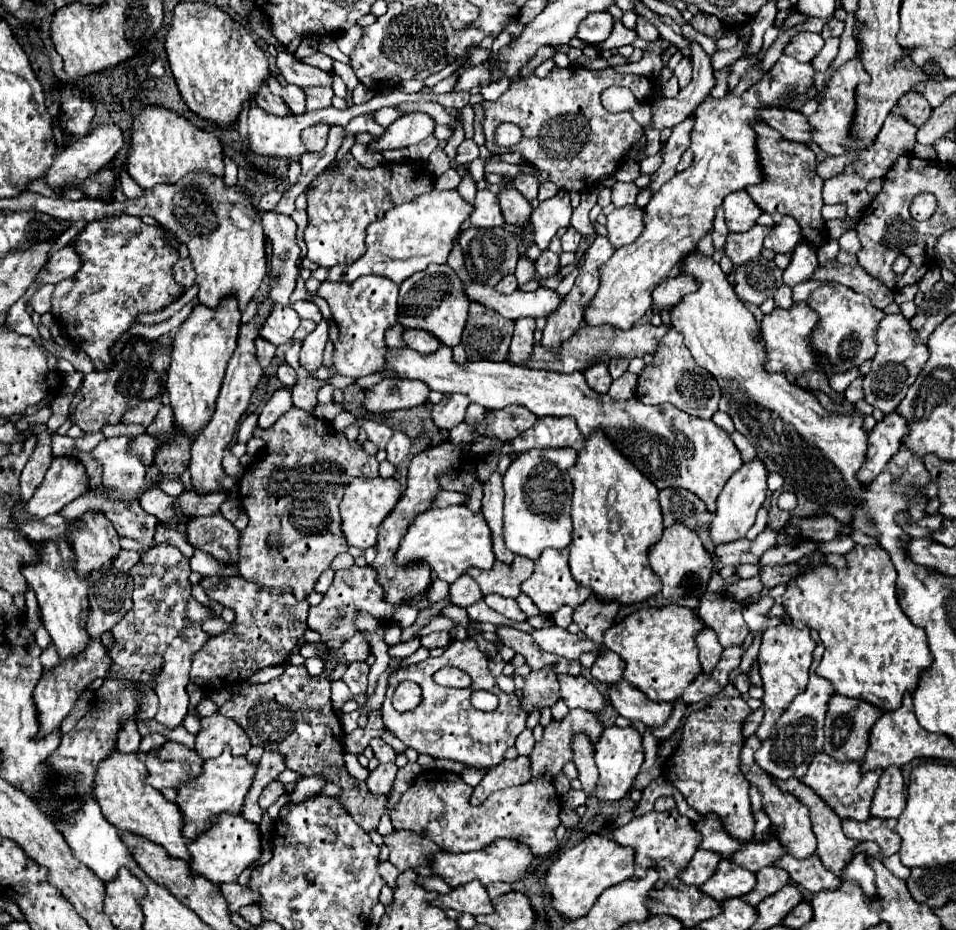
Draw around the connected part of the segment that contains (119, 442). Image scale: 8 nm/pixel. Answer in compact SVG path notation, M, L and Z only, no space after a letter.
M120 435L102 439L90 455L102 467L100 487L112 491L120 501L138 501L146 487L146 465L132 455L134 437Z

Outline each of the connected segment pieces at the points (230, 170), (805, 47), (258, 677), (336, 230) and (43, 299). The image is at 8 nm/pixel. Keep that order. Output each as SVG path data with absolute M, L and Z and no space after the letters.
M224 157L224 165L225 165L225 174L224 174L224 183L226 186L232 186L237 183L238 178L238 167L234 163L234 161L229 157Z
M800 31L784 47L784 55L790 55L798 61L812 61L820 53L822 45L824 45L824 39L820 37L820 33Z
M284 665L270 666L255 672L247 681L249 684L263 684L277 678L284 671Z
M350 153L332 169L324 171L312 183L314 191L308 195L308 227L304 239L308 245L308 259L320 267L350 265L366 253L366 227L380 219L388 209L412 201L414 197L432 189L432 179L420 165L384 163L374 169L364 169Z
M46 283L38 289L38 293L34 297L28 299L28 303L34 307L34 311L38 311L40 315L50 311L50 301L52 301L52 291L54 291L54 283Z

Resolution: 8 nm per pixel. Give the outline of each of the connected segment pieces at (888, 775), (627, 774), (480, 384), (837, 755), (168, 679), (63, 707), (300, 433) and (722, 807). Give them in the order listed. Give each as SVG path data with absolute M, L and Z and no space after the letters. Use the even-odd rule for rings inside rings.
M892 765L880 777L878 791L872 801L872 815L880 819L898 819L906 807L906 793L904 793L904 777L900 767Z
M608 727L604 729L600 741L596 743L596 767L600 771L600 781L596 787L596 797L598 799L608 799L608 801L616 801L622 799L634 785L636 775L640 773L640 767L644 763L644 747L642 747L642 735L632 729L632 727Z
M442 347L430 355L420 355L412 349L390 349L390 365L386 365L386 369L394 369L400 379L424 381L432 391L440 391L444 395L462 393L470 397L472 403L486 409L524 405L536 417L574 417L584 439L588 439L596 429L602 431L608 441L658 489L684 487L696 493L710 511L716 509L716 497L722 493L724 483L730 479L734 469L742 465L740 451L732 443L730 435L714 421L688 415L674 405L644 405L636 397L614 401L610 395L594 393L580 371L566 375L520 367L508 361L468 361L466 365L456 365L452 363L450 347Z
M834 695L830 699L830 709L826 715L826 725L824 725L824 753L832 755L838 761L860 761L866 755L868 749L868 739L870 739L870 729L882 715L882 709L876 705L862 701L862 699L850 699L846 695Z
M188 625L178 635L178 639L174 639L170 643L170 649L166 649L162 673L158 673L158 689L154 689L154 691L156 691L158 699L160 699L156 721L166 725L168 729L174 729L176 725L180 725L182 719L188 713L188 691L186 691L186 685L190 683L190 661L192 661L192 655L198 653L198 649L202 649L210 639L212 639L212 635L202 631L198 625Z
M92 641L90 649L86 649L86 653L78 657L78 661L70 661L70 665L60 663L58 669L50 673L50 677L42 677L38 681L34 695L32 695L36 711L38 711L38 725L40 725L38 737L46 737L60 727L64 717L74 709L80 695L88 689L88 685L98 677L106 677L106 665L110 665L110 661L106 661L106 649L102 647L100 641Z
M298 407L284 413L268 429L256 427L254 435L264 439L264 449L246 467L238 481L240 501L246 515L250 517L248 527L242 531L242 561L238 563L238 571L246 581L262 587L288 585L292 587L294 597L302 601L314 591L318 577L330 567L332 559L350 547L342 531L342 517L338 509L346 485L354 475L378 477L378 461L376 457L368 455L358 441L348 441L344 433L338 433L328 421L318 419ZM272 533L280 537L280 547L268 545L268 535Z
M740 697L712 699L704 709L688 715L680 747L664 765L666 779L678 787L686 803L702 815L718 815L726 829L740 841L750 841L756 825L750 803L750 783L740 771L740 749L744 743L742 727L750 713L752 709Z

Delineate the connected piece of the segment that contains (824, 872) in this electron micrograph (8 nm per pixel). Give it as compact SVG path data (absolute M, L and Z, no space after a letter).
M810 855L806 859L796 857L782 857L776 867L782 867L790 873L790 879L798 885L802 885L810 893L818 893L824 889L836 889L840 877L834 875L830 869L824 867L824 863L818 859L818 855Z

